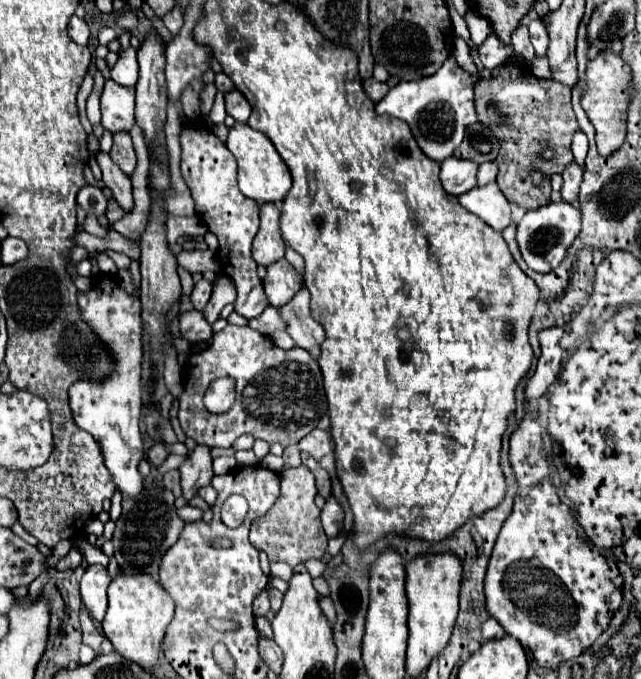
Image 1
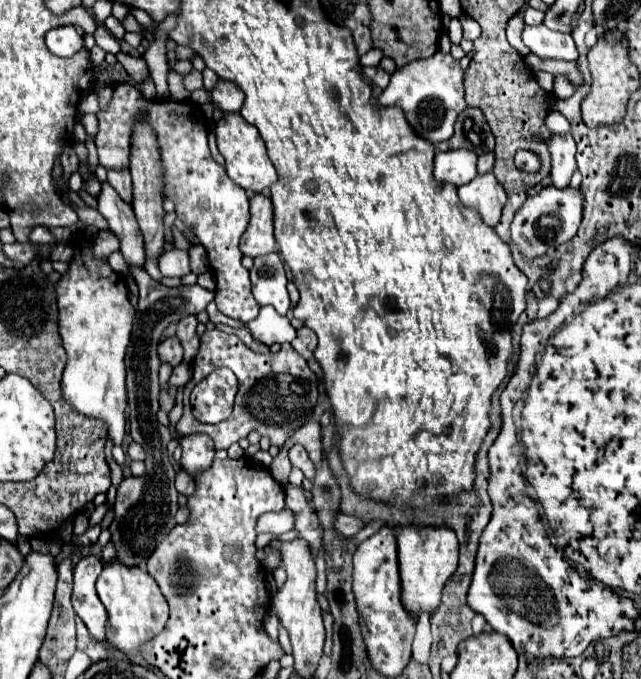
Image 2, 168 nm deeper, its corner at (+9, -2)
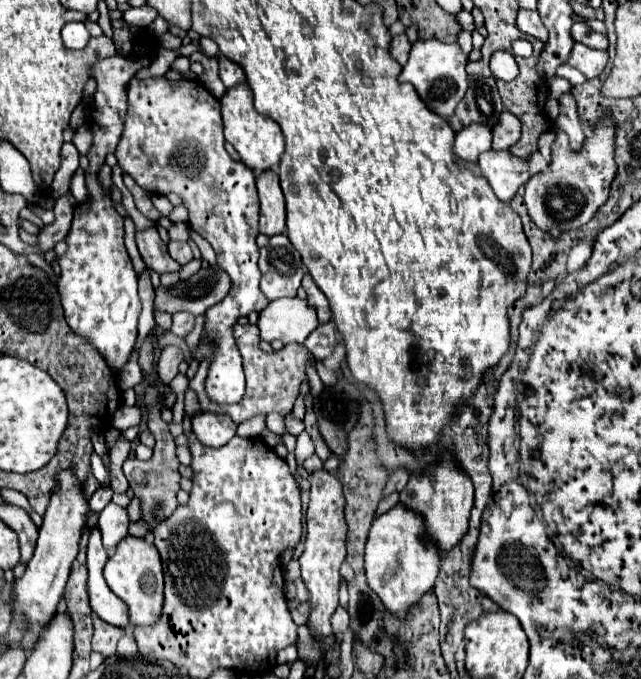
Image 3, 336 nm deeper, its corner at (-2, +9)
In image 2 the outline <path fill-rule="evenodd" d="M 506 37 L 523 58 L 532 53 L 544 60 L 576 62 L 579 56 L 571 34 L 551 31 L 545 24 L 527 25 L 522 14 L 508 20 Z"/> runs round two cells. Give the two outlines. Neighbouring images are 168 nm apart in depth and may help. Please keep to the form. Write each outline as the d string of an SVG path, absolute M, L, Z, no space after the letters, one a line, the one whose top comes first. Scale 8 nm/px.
M522 14L513 15L511 19L508 20L508 24L506 26L506 37L508 43L510 43L513 50L518 51L523 58L531 53L530 50L528 50L528 47L524 46L524 42L521 38L524 26L525 22Z
M525 24L521 34L524 46L540 59L576 62L578 51L571 34L551 31L545 24Z

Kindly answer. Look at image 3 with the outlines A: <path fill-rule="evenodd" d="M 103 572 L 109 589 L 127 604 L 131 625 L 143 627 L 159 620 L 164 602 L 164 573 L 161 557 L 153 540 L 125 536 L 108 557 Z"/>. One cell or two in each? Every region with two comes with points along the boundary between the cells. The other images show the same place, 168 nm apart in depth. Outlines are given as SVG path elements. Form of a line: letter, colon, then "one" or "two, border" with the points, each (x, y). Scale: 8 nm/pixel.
A: one

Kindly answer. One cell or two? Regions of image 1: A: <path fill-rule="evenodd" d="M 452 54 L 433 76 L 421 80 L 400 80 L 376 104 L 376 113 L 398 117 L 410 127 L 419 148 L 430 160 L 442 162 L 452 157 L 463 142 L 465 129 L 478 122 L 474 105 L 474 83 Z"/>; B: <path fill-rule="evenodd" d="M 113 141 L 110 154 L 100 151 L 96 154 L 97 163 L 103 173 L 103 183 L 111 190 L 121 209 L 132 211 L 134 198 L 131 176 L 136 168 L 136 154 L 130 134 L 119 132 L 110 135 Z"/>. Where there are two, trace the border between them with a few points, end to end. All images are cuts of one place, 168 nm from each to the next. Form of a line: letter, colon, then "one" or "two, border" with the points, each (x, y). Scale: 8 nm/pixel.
A: one
B: two, border (110, 154), (112, 161), (129, 178)

